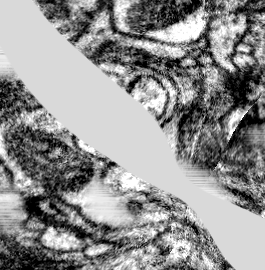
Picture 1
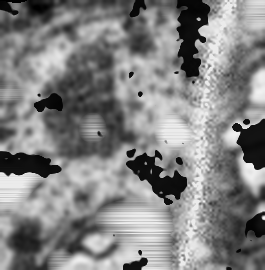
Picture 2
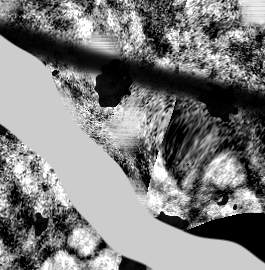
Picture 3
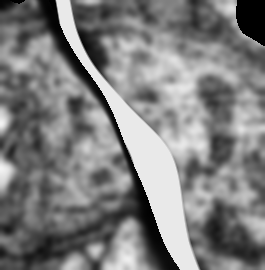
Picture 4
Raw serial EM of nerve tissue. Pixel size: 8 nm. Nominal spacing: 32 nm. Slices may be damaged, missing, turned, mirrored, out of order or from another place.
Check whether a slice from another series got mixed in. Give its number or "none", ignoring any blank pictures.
1

